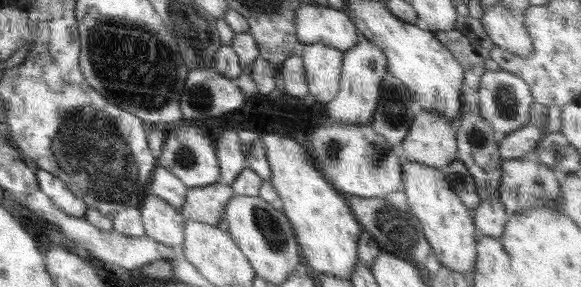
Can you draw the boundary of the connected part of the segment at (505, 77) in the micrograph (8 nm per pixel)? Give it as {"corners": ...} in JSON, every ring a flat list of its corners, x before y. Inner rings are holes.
{"corners":[[504,69,487,70,480,78,478,90,480,114,491,124,494,130,502,135,524,128,530,120,530,106,535,100,531,97,530,87,519,76]]}

